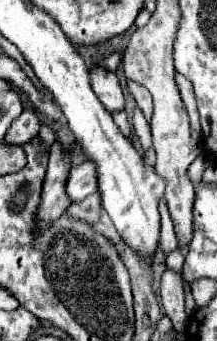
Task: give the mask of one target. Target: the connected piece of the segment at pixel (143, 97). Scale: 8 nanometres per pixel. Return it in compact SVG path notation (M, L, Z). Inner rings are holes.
M128 82L128 90L134 96L140 110L144 112L144 116L150 120L150 116L152 116L152 96L150 96L150 92L144 86L136 84L136 82Z

